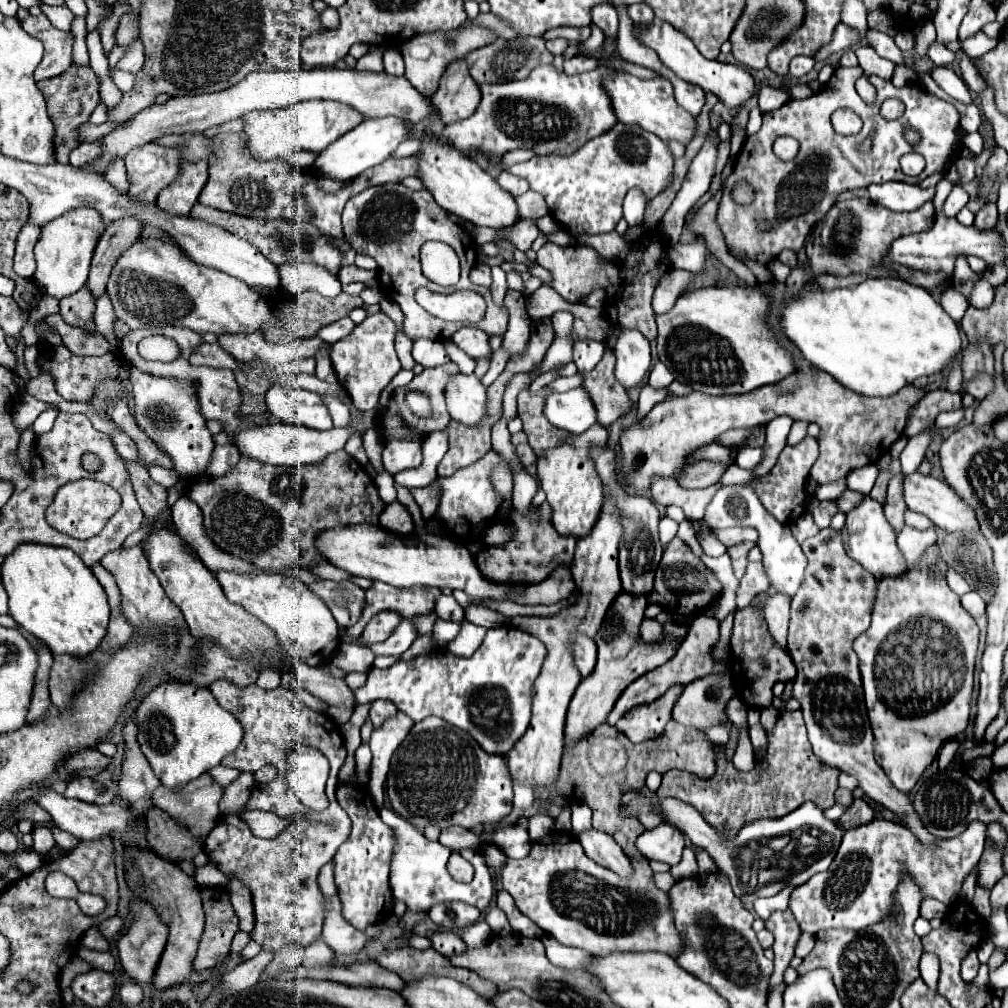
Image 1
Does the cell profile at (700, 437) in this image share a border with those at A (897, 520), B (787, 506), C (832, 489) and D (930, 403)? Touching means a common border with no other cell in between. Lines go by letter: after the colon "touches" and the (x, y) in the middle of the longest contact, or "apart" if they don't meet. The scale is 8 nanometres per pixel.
A: apart
B: touches (817, 458)
C: touches (832, 481)
D: touches (909, 410)

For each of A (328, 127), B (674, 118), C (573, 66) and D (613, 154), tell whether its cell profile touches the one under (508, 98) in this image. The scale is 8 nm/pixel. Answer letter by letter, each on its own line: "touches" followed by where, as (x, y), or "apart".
A: apart
B: touches (609, 96)
C: touches (580, 72)
D: touches (580, 147)

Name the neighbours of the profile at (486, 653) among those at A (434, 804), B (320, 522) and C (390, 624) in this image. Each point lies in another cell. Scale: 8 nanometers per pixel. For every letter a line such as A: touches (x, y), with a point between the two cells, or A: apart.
A: touches (465, 731)
B: apart
C: apart

